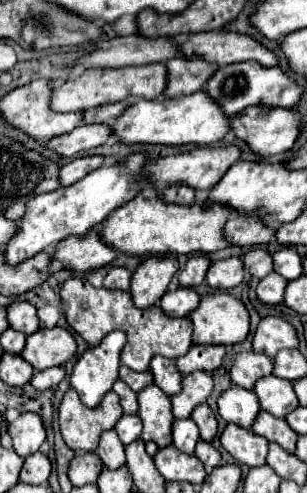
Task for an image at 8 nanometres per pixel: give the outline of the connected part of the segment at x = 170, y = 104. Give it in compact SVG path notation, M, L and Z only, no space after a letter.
M198 90L190 96L176 98L156 98L156 100L136 100L114 124L114 134L126 144L200 144L208 146L222 140L230 128L230 116L222 112L218 102L206 94L206 90Z

